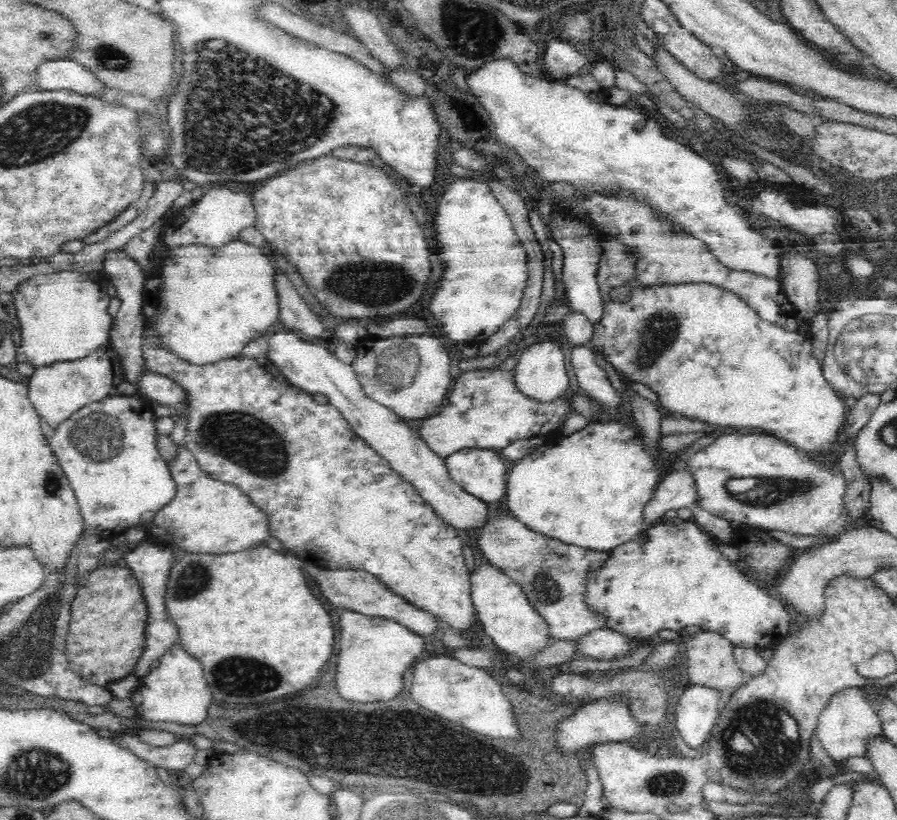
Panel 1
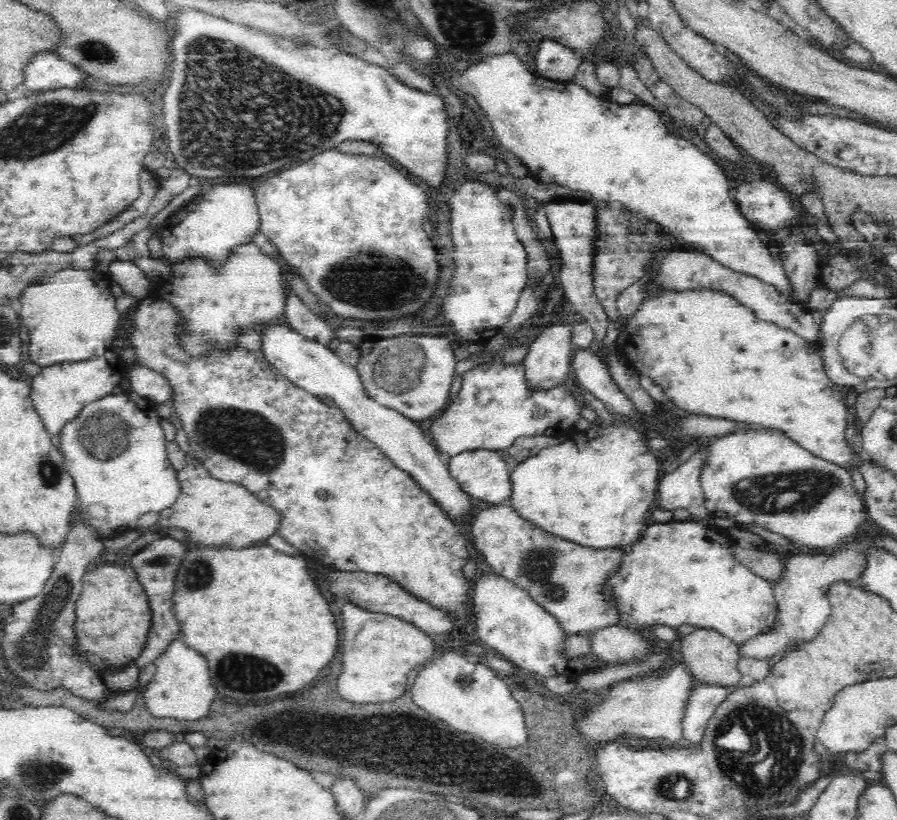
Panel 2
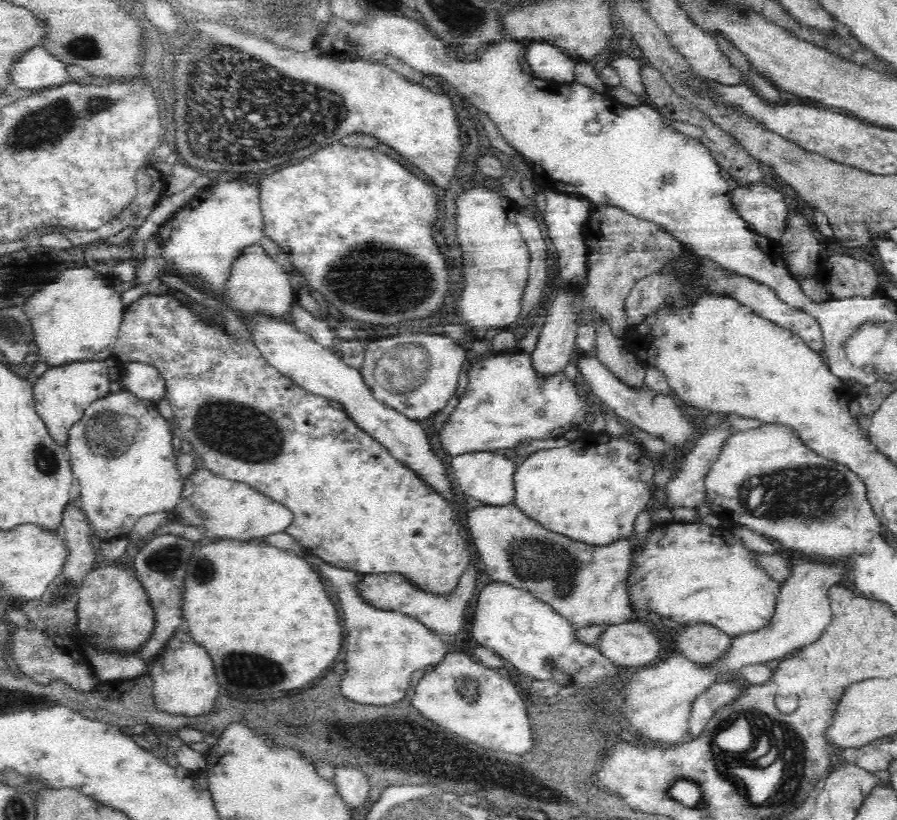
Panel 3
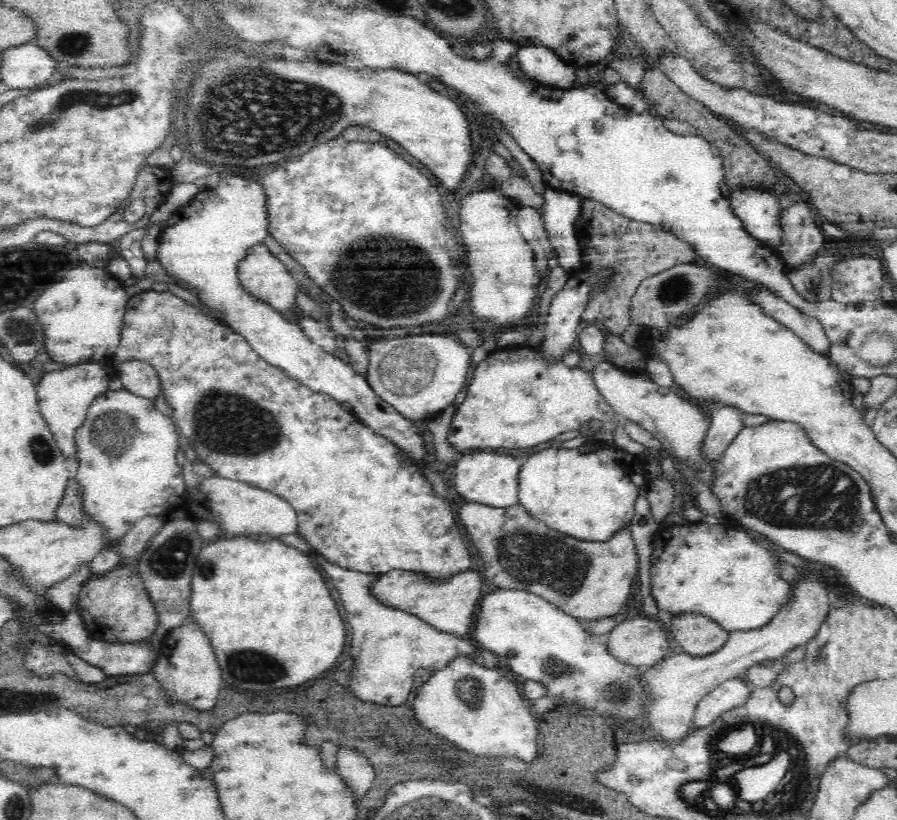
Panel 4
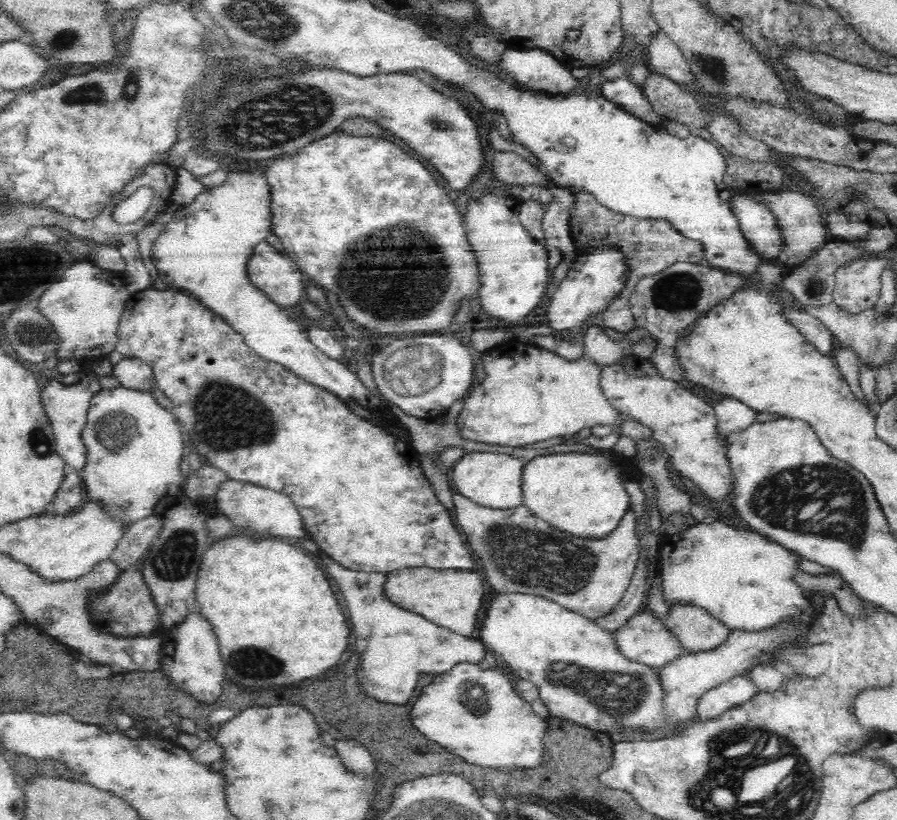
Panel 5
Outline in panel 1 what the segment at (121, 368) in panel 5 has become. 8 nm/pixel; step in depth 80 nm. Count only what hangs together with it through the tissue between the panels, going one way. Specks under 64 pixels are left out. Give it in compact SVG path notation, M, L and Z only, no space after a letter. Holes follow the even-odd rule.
M145 370L140 377L139 384L140 391L148 399L153 400L154 405L167 406L168 404L178 404L178 402L184 402L186 398L184 389L173 382L173 380L171 381L167 376Z

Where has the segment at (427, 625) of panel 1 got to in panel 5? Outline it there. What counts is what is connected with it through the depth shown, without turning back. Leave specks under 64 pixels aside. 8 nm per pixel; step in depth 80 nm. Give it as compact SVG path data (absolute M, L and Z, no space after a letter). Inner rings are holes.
M410 567L392 571L386 575L384 596L404 610L422 615L468 638L478 630L476 620L478 620L478 610L482 608L482 600L484 600L484 582L476 571Z

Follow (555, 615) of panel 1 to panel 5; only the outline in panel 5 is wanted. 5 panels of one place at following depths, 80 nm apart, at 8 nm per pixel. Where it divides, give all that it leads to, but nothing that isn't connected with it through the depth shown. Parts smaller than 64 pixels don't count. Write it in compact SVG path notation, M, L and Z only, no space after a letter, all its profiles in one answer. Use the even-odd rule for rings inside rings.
M454 485L451 493L456 512L456 522L467 536L466 545L472 548L484 567L486 578L497 594L530 594L553 600L564 608L582 616L597 619L614 610L632 580L639 559L636 511L630 507L622 517L620 526L605 538L580 538L556 528L550 528L545 520L536 518L527 506L497 509L480 506L460 494Z

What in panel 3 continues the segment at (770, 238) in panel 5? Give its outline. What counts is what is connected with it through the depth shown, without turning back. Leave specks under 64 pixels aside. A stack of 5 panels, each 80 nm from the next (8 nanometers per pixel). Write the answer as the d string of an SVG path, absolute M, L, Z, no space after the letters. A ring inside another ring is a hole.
M756 182L735 188L731 192L731 201L750 230L780 242L786 230L788 207L779 191Z

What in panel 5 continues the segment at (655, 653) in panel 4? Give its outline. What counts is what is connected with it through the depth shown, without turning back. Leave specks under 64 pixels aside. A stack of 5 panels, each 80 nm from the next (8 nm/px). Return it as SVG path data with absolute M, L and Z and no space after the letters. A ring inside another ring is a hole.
M646 610L632 615L628 622L618 628L613 634L620 653L626 656L628 660L646 664L659 670L664 668L666 664L674 662L678 656L682 656L687 652L682 648L678 637L666 626L663 618L654 612Z

